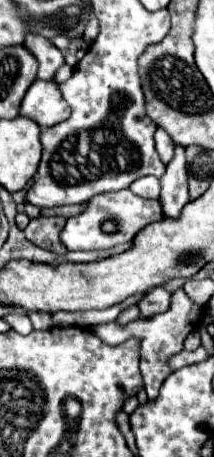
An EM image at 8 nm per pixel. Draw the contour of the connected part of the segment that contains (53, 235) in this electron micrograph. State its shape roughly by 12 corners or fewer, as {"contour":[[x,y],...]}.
{"contour":[[36,217],[24,229],[34,245],[64,255],[64,217]]}

